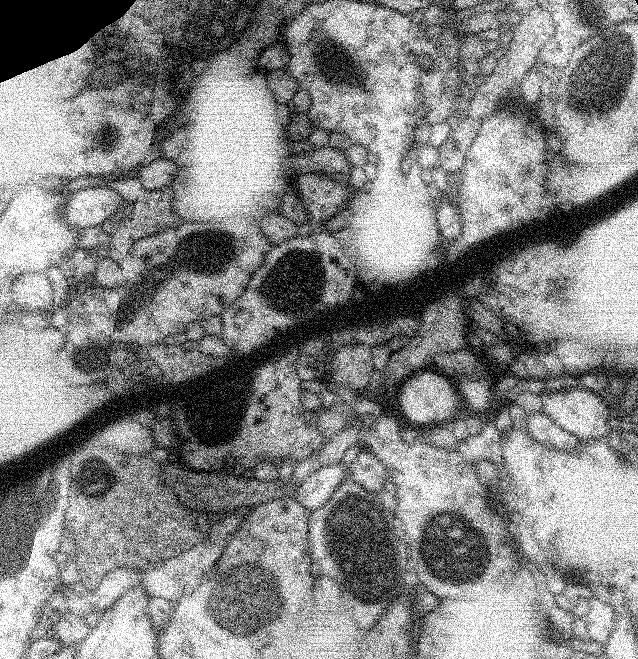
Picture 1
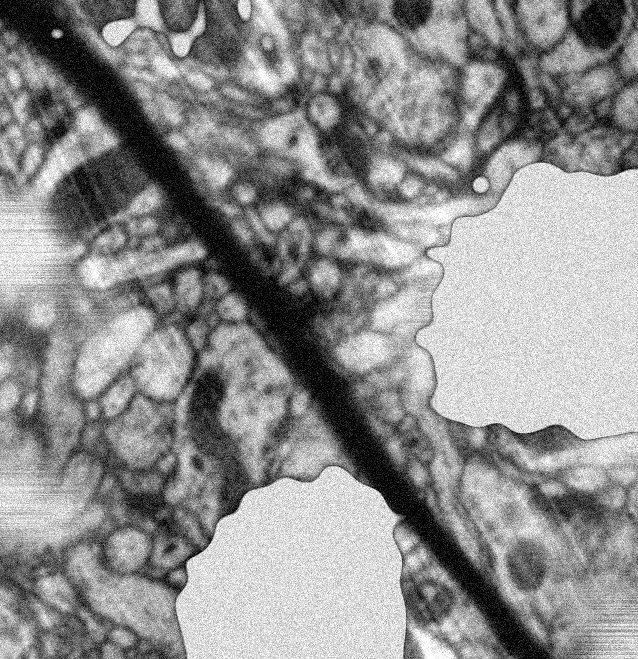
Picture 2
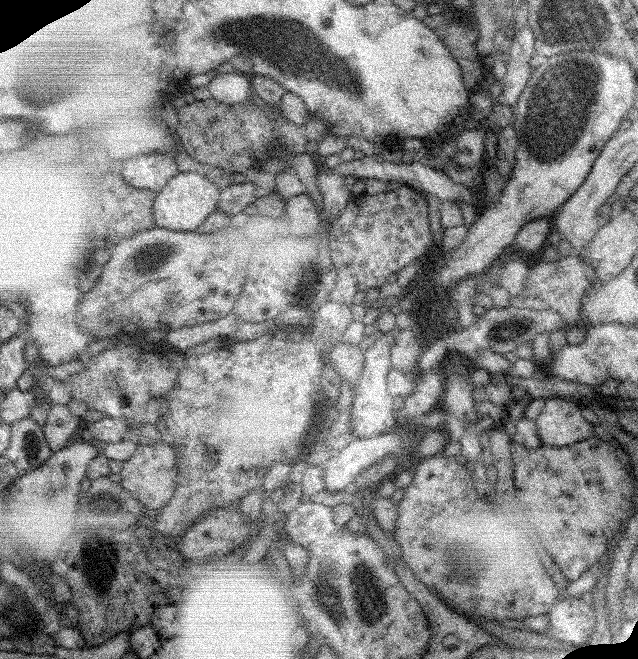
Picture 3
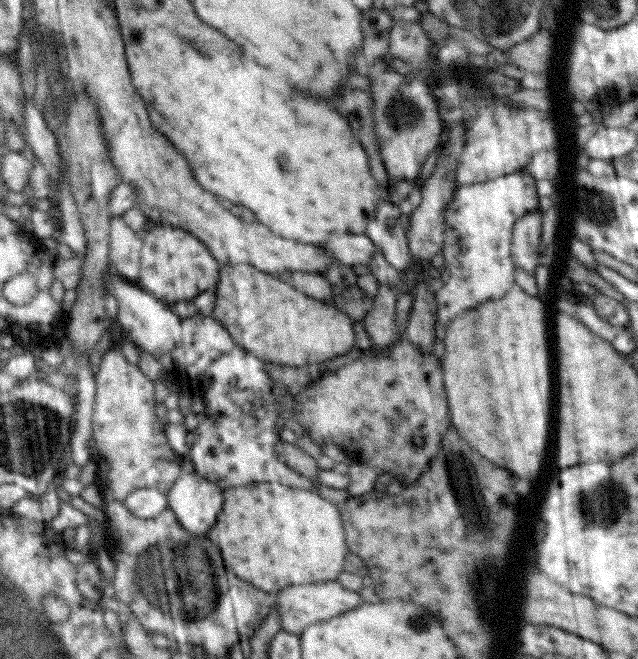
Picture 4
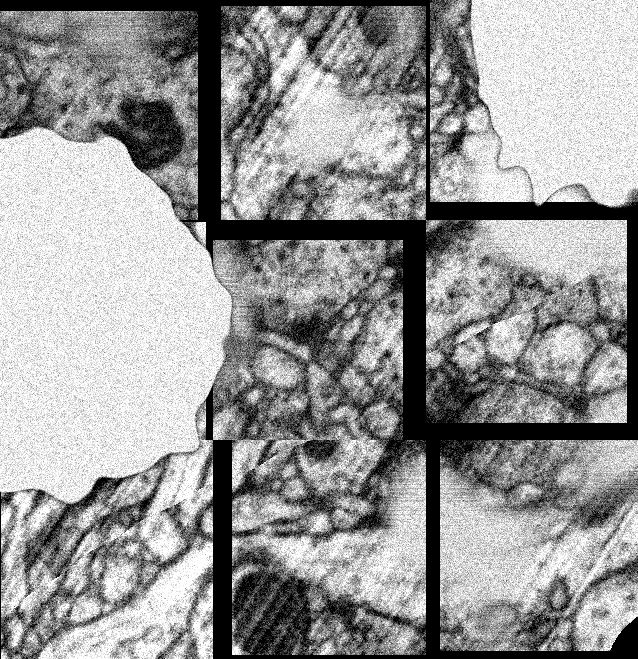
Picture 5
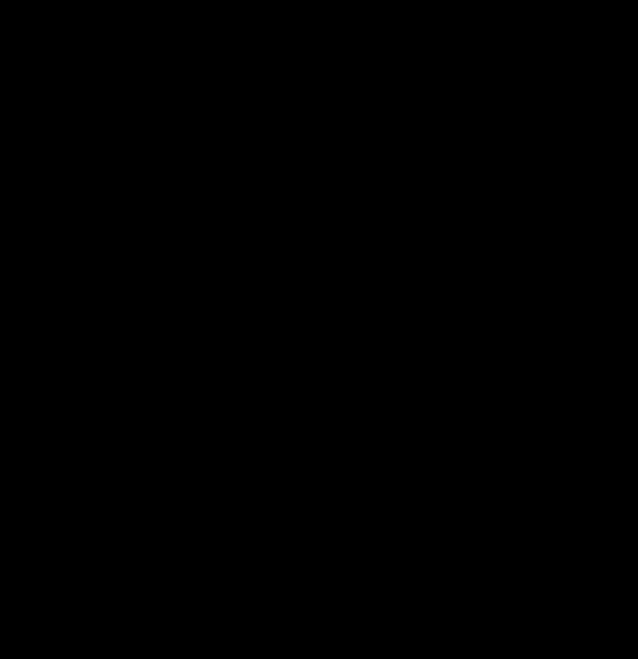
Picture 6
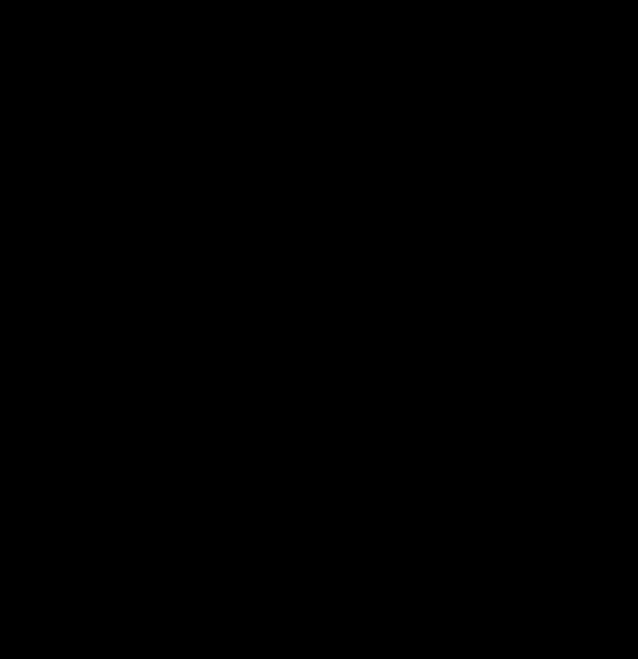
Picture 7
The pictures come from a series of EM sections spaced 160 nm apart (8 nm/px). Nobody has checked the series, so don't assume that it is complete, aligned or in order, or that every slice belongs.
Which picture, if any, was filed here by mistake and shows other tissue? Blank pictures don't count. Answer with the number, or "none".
4

